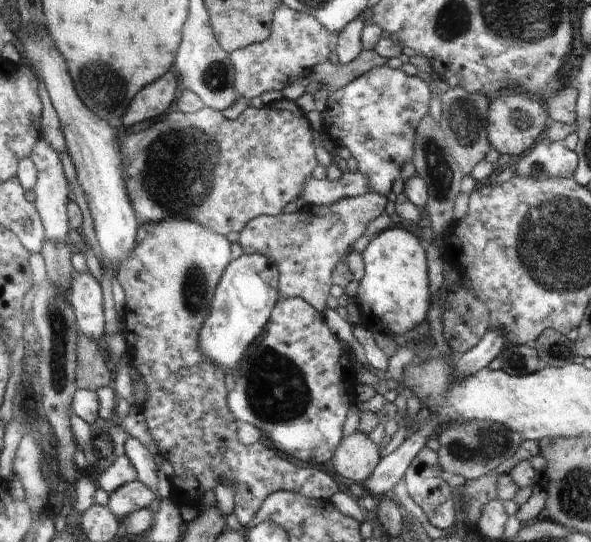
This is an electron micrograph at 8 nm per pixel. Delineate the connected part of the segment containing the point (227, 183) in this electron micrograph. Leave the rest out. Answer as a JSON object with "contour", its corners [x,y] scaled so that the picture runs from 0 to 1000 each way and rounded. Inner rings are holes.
{"contour":[[[481,179],[447,192],[440,201],[421,196],[396,221],[359,199],[320,210],[301,203],[284,207],[249,238],[234,245],[208,244],[205,264],[218,304],[218,356],[240,411],[271,411],[279,402],[308,400],[333,406],[342,419],[376,434],[408,428],[440,397],[470,397],[484,375],[497,371],[508,352],[516,352],[525,330],[521,323],[538,301],[518,212]]]}

